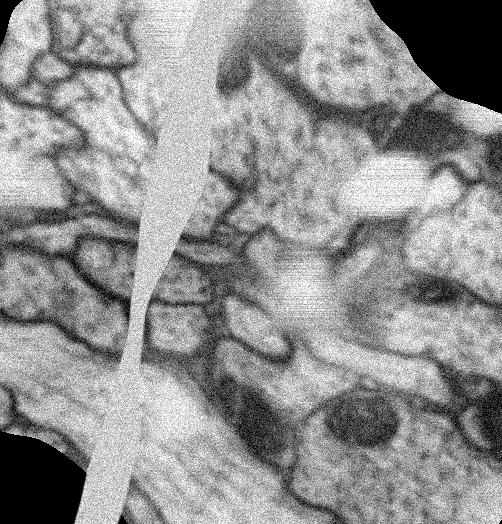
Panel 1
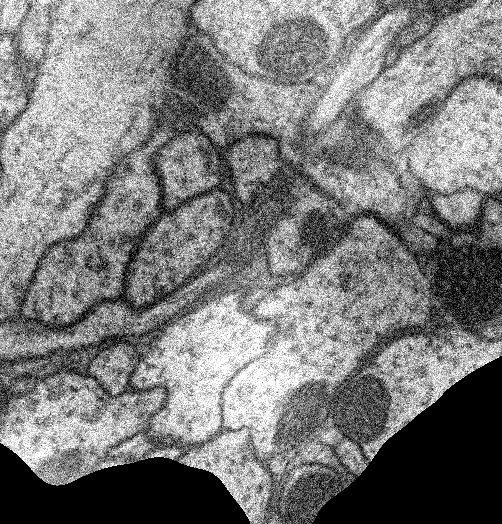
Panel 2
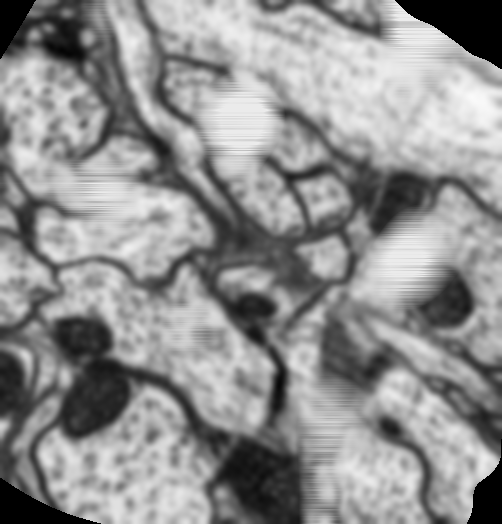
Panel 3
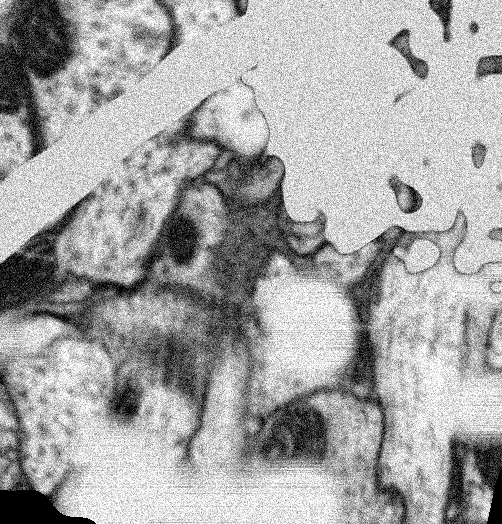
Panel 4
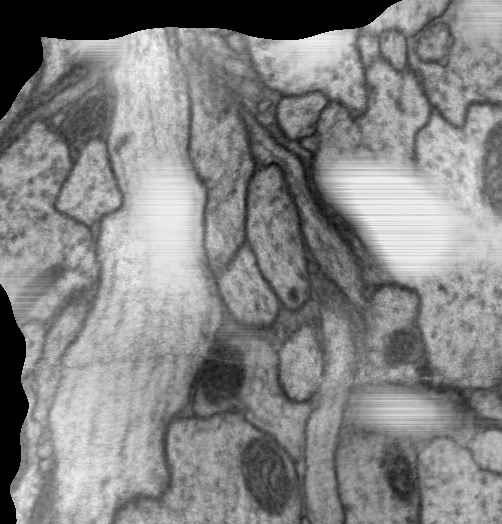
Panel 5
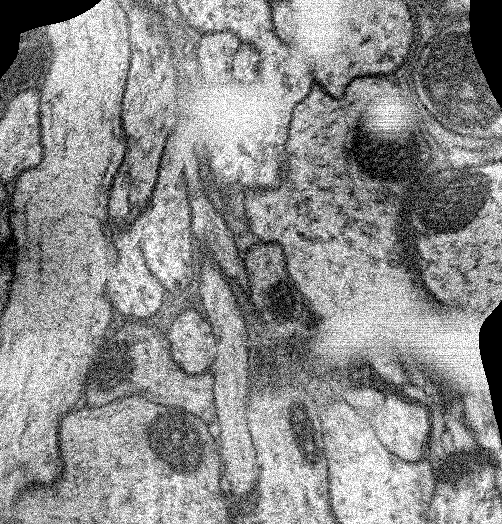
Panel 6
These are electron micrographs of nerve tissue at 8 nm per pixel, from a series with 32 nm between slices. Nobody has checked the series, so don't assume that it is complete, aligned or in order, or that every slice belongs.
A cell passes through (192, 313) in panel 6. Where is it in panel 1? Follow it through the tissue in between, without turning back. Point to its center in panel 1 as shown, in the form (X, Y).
(251, 326)

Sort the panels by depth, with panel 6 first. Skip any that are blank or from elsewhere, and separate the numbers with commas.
6, 5, 1, 4, 2, 3

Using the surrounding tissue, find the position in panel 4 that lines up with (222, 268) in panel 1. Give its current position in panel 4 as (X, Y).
(255, 212)

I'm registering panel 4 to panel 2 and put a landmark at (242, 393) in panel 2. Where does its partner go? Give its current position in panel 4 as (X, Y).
(143, 31)

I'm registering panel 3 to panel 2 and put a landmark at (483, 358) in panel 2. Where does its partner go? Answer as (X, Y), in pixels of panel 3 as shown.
(187, 490)

